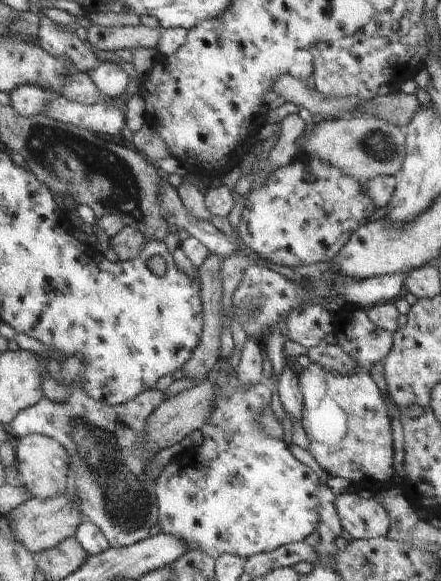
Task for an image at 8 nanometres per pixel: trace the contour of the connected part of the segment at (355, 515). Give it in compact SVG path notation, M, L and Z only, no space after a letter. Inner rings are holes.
M350 491L337 496L336 507L343 529L354 540L369 540L389 534L390 517L374 498L367 500Z

